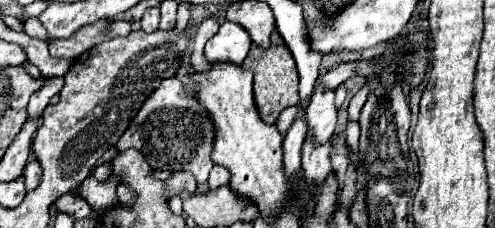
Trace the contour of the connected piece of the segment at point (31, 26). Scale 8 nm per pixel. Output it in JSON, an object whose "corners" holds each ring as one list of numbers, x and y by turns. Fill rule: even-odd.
{"corners":[[29,18,29,20,25,22,25,32,27,32,31,38,45,40,45,28,43,28,43,24,41,24,37,18]]}

